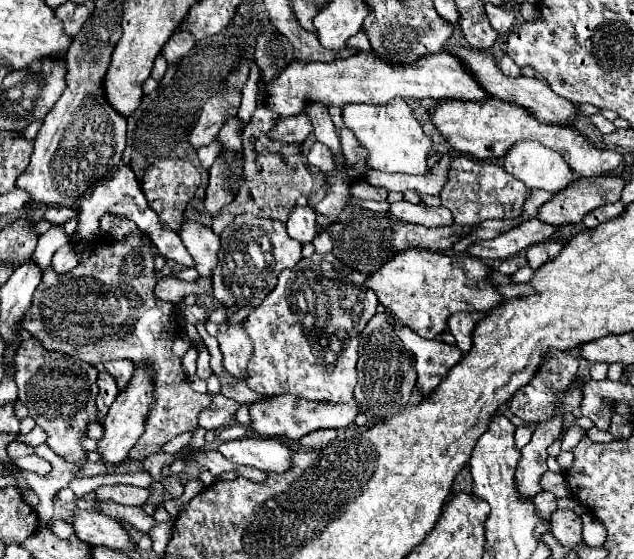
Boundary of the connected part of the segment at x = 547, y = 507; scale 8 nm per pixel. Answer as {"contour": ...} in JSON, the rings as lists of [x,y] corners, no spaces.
{"contour":[[[541,492],[541,494],[537,494],[535,508],[537,508],[539,518],[545,520],[545,522],[549,522],[551,514],[555,512],[555,496],[553,496],[551,492]]]}

